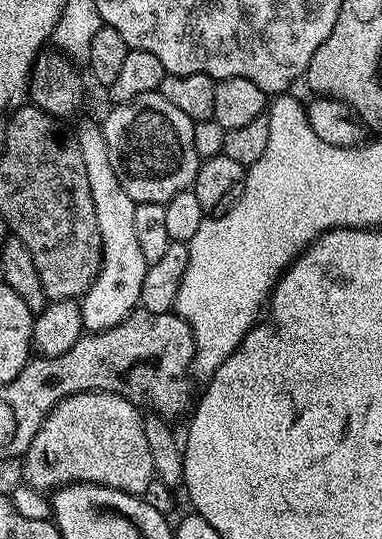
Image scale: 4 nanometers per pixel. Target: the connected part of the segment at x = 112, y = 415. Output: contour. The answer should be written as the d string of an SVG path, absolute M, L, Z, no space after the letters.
M85 391L60 400L26 450L21 482L43 493L73 483L92 483L145 496L156 476L152 449L148 449L148 437L144 437L146 419L138 411L139 404L111 391Z

